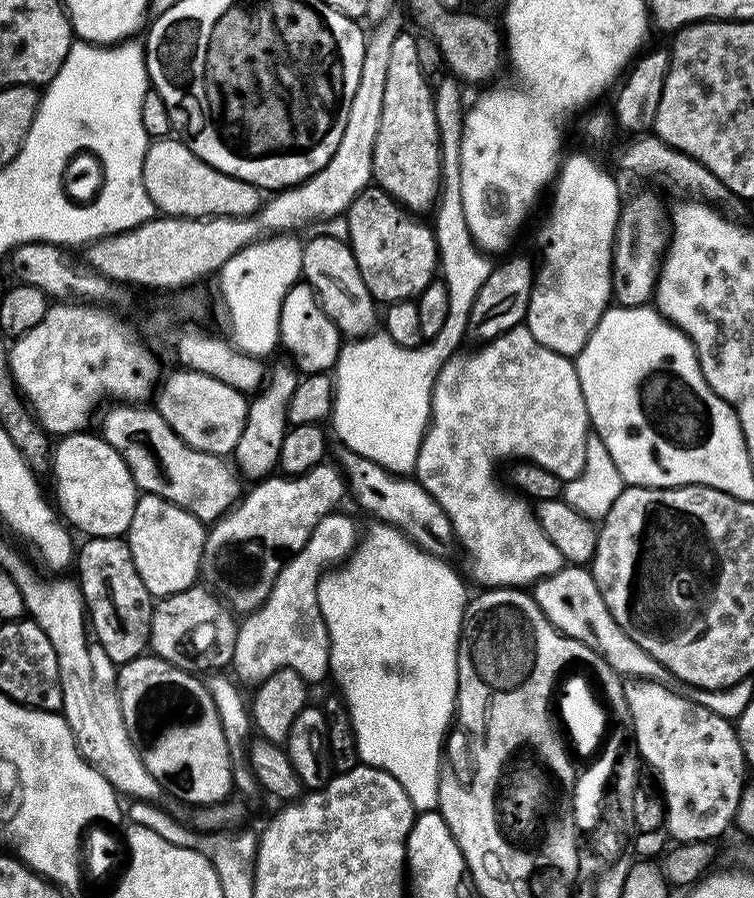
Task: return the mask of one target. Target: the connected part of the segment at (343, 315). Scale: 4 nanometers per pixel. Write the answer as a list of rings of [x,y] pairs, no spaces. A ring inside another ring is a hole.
[[[316,234],[312,238],[312,241],[303,245],[303,279],[320,299],[322,310],[326,310],[330,322],[338,326],[341,337],[363,338],[369,335],[378,324],[378,304],[373,300],[370,290],[366,290],[366,282],[362,282],[360,267],[358,262],[354,262],[352,249],[334,234]]]

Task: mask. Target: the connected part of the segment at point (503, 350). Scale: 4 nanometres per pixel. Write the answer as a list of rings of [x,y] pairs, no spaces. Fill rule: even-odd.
[[[527,326],[511,328],[510,331],[503,332],[501,336],[495,336],[494,339],[481,343],[477,348],[480,349],[477,352],[470,353],[469,356],[457,354],[451,360],[447,360],[442,366],[442,370],[436,376],[436,385],[432,391],[432,418],[428,421],[428,429],[424,432],[424,437],[420,443],[414,476],[415,479],[420,481],[420,485],[432,495],[434,502],[438,502],[438,506],[442,506],[446,518],[450,518],[450,526],[452,527],[455,543],[458,545],[458,548],[460,544],[461,550],[469,556],[468,572],[480,583],[480,586],[483,586],[485,589],[523,589],[525,586],[535,585],[537,580],[554,574],[558,569],[565,567],[566,562],[562,558],[562,554],[558,554],[554,542],[550,542],[550,538],[546,538],[546,530],[542,530],[533,505],[531,503],[528,505],[518,493],[511,492],[508,486],[504,484],[498,486],[490,480],[490,466],[492,466],[490,462],[495,460],[496,456],[507,455],[507,452],[520,453],[521,455],[532,456],[532,462],[537,469],[542,470],[542,468],[545,468],[550,475],[557,476],[560,482],[574,479],[582,470],[586,459],[586,440],[590,433],[586,398],[582,394],[582,386],[576,373],[575,363],[569,357],[542,346],[542,342],[538,342],[538,338],[534,338],[534,334],[530,334]]]

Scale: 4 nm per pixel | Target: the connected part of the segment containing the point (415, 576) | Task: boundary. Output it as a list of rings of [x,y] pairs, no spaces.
[[[383,522],[373,525],[365,536],[363,533],[352,555],[316,583],[318,606],[328,631],[330,680],[340,687],[361,761],[394,777],[417,813],[431,812],[438,805],[442,749],[456,711],[464,584],[459,574],[440,560],[444,558],[420,548],[399,528]]]

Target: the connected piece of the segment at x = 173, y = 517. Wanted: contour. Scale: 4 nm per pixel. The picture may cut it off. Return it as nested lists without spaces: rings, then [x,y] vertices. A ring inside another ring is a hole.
[[[148,493],[137,499],[126,539],[135,569],[154,598],[174,595],[197,583],[206,536],[207,527],[181,507]]]

